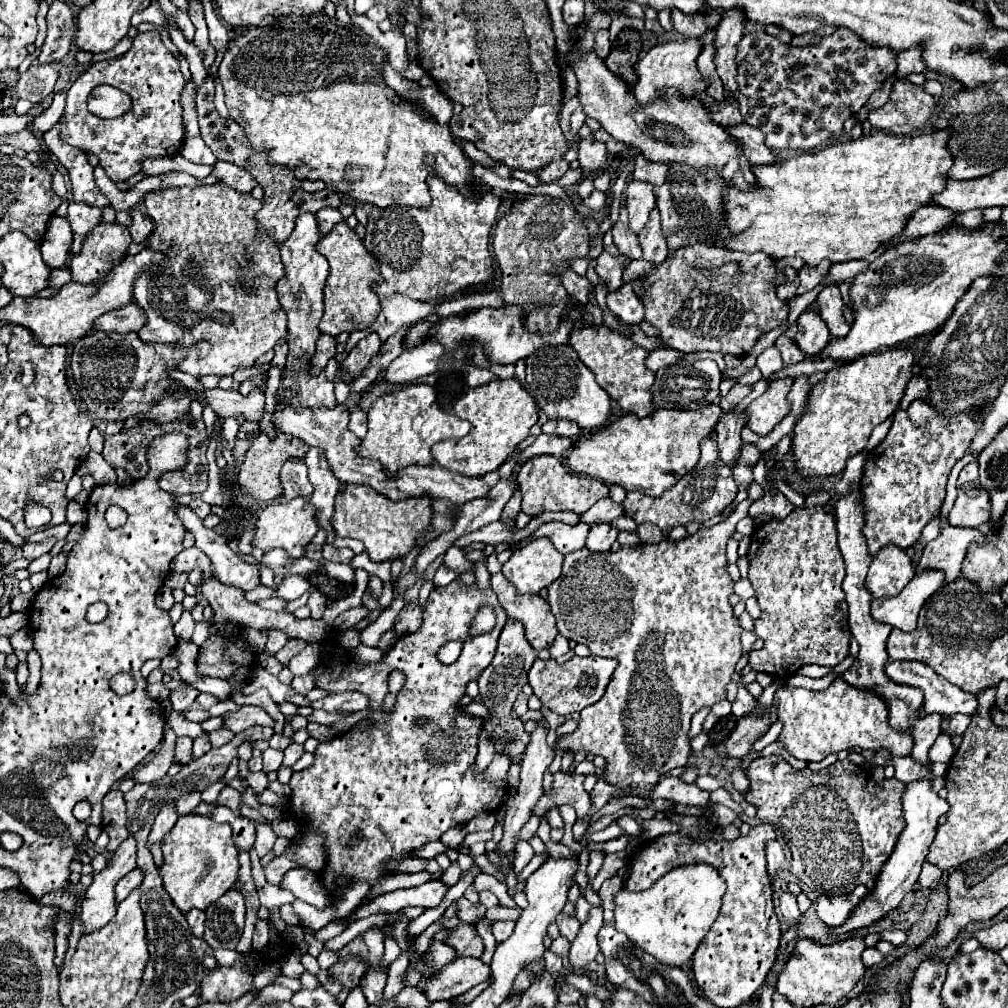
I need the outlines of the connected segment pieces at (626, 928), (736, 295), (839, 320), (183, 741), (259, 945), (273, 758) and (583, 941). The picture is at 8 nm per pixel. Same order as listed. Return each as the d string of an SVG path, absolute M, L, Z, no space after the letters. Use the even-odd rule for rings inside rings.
M706 863L676 867L642 893L632 893L628 889L616 893L614 927L626 933L638 949L654 955L658 963L666 967L684 967L692 961L694 951L716 921L724 891L726 883L714 867Z
M704 243L682 247L668 255L668 259L646 279L644 285L644 321L660 331L660 339L682 353L694 353L700 349L720 351L744 357L754 347L760 335L782 325L788 317L788 305L776 297L776 263L764 253L740 253L724 247L710 247ZM724 263L738 263L738 273L734 277L718 275L716 269Z
M826 283L824 289L818 293L816 303L820 307L820 317L828 323L830 335L844 337L850 331L850 325L844 321L844 315L842 315L844 301L840 297L838 283Z
M178 737L176 741L176 761L180 765L190 763L192 759L192 739L190 737Z
M260 921L260 923L256 923L256 933L254 933L254 939L252 939L252 949L254 951L262 951L266 945L268 945L268 923Z
M268 747L268 749L262 753L264 771L266 771L266 773L268 773L268 771L276 771L276 769L280 767L282 759L284 759L284 753L282 753L282 751L278 751L278 749L270 749L270 747Z
M594 907L588 915L588 921L582 925L578 937L572 941L572 949L570 949L570 965L574 969L576 975L586 975L584 967L588 963L592 963L596 959L596 955L600 953L596 935L600 931L600 927L604 925L604 917L602 917L602 909Z

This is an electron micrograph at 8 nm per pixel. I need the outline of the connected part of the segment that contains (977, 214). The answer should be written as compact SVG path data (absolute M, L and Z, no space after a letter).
M974 209L974 211L966 211L966 213L960 213L960 217L954 221L954 225L962 225L966 229L976 229L984 219L984 211L980 209Z

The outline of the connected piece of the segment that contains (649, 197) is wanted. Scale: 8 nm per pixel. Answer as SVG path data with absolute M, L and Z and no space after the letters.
M630 181L626 187L626 203L624 205L630 215L630 231L636 235L642 233L642 229L648 223L648 213L656 205L652 185L640 183L640 181Z

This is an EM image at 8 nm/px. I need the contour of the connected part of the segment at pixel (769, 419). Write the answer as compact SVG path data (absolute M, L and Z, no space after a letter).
M792 377L770 381L766 393L762 393L746 407L750 419L746 425L754 433L768 435L784 419L784 415L790 411L786 395L792 389L792 383L794 383Z

